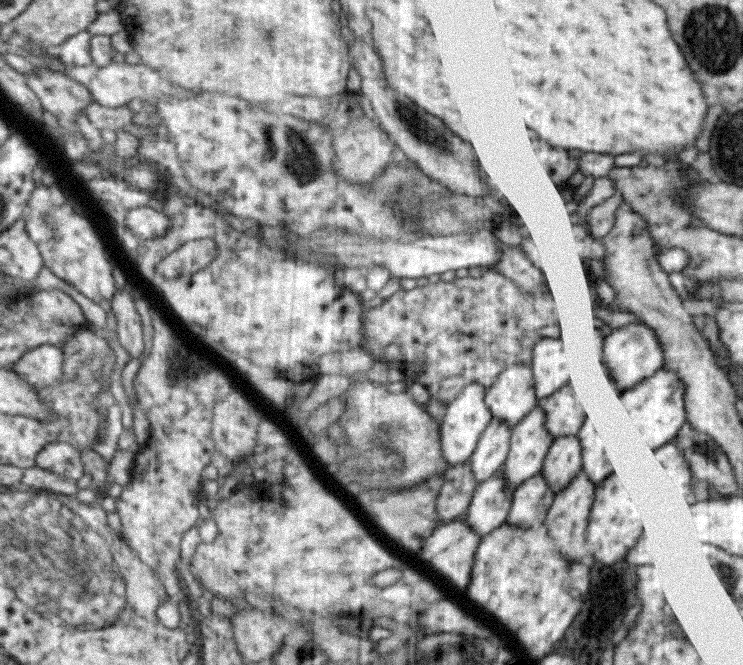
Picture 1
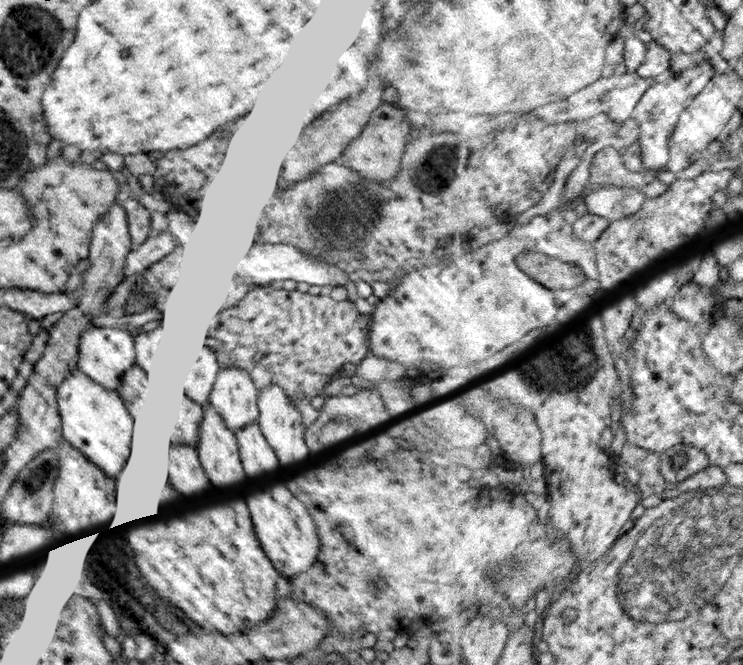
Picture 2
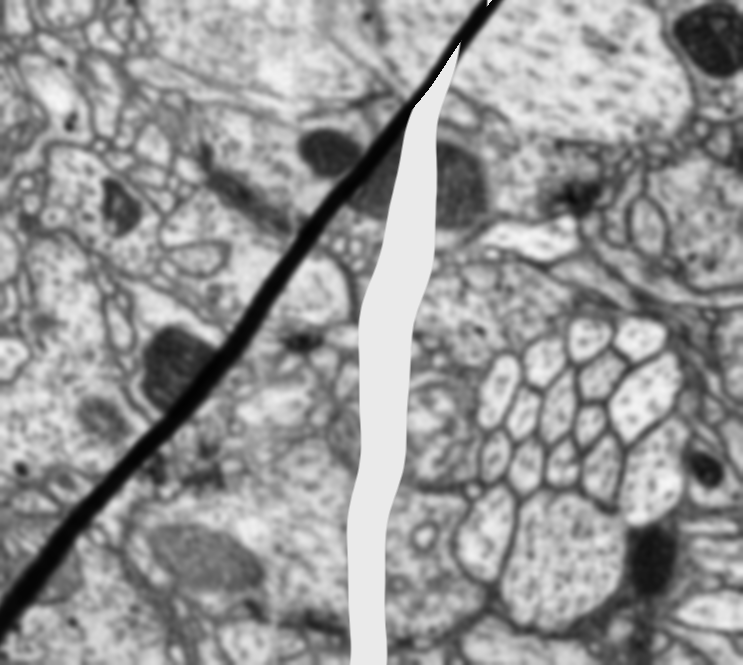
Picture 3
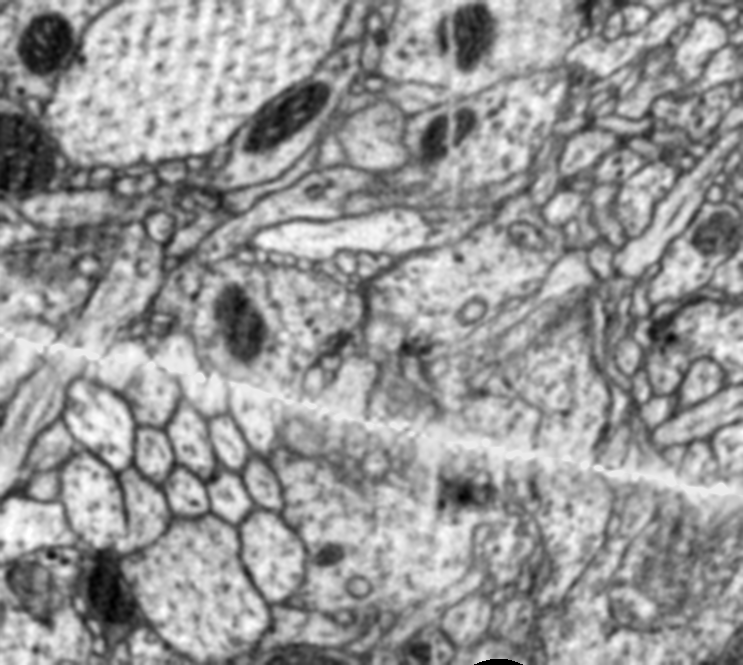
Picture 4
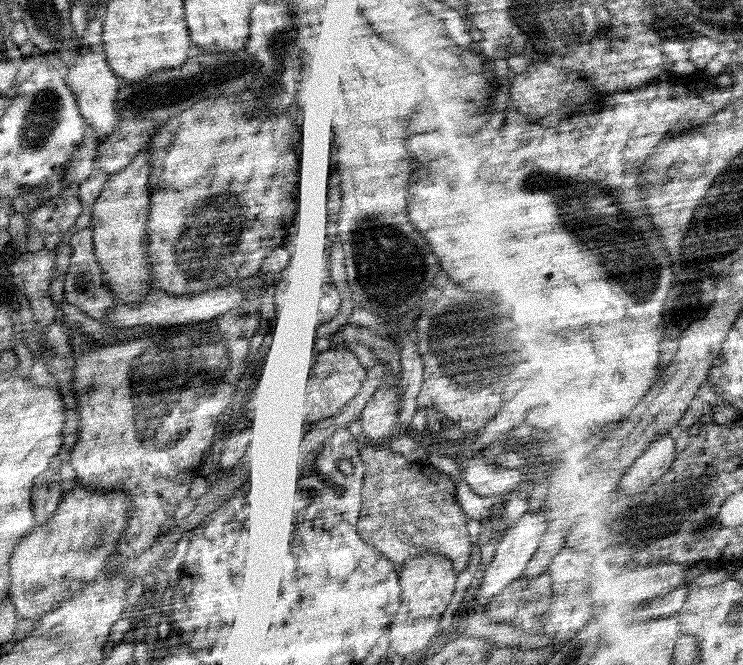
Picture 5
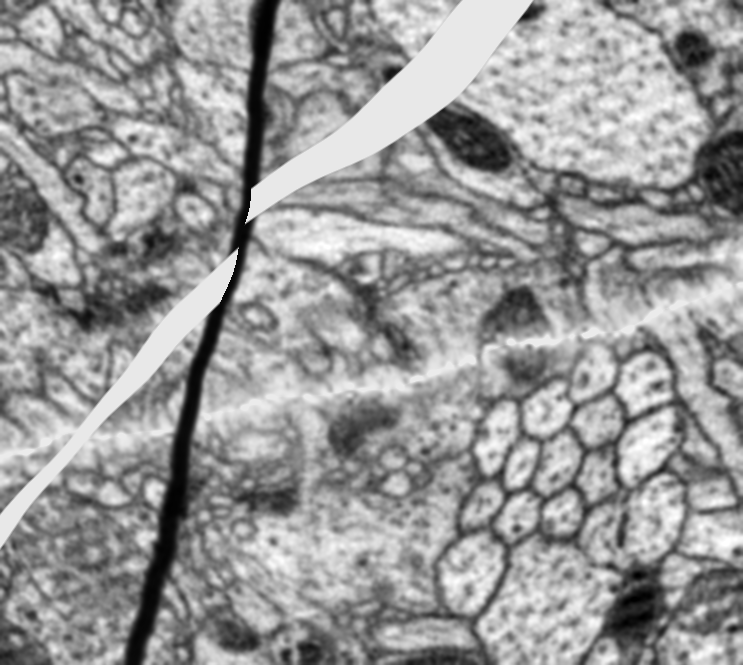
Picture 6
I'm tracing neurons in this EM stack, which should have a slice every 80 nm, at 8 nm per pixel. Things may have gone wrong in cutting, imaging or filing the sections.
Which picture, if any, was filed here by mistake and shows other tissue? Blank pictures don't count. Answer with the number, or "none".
5

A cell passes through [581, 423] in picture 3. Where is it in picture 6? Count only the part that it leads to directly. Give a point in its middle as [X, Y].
[598, 479]

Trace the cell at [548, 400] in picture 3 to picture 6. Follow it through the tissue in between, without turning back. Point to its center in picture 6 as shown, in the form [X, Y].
[563, 454]

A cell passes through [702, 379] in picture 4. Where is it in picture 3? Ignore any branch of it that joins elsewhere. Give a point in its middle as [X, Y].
[5, 354]

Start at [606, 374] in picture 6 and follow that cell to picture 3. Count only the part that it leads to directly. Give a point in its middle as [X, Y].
[588, 338]

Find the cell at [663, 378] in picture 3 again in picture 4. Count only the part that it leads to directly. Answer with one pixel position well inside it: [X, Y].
[100, 420]

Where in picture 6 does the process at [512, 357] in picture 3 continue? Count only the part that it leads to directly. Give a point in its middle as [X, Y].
[502, 429]

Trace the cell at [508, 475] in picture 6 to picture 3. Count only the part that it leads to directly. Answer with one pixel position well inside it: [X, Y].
[524, 419]

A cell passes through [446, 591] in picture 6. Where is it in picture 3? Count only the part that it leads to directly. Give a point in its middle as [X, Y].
[484, 543]

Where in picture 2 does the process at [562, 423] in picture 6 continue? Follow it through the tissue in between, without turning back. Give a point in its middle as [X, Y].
[232, 397]

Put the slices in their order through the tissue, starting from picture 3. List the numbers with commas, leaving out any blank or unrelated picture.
3, 2, 1, 4, 6

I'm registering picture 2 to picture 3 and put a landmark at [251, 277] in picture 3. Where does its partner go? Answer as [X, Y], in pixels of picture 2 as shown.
[504, 290]

